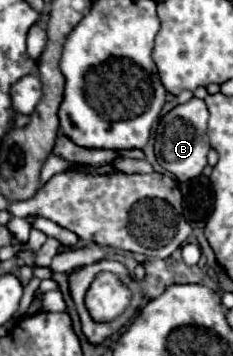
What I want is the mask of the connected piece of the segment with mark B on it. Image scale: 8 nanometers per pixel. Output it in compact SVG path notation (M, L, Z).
M192 97L184 105L176 105L170 113L166 113L156 129L156 161L170 171L178 181L194 179L202 173L202 169L208 165L206 153L210 149L208 137L206 137L206 125L208 125L208 109L202 99Z

